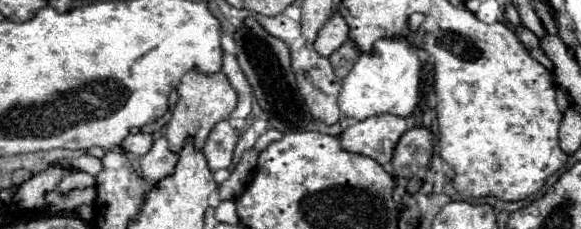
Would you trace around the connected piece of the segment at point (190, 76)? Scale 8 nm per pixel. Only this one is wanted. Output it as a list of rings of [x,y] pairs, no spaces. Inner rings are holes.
[[[197,69],[183,75],[181,85],[177,87],[177,93],[179,93],[179,101],[173,109],[171,121],[167,123],[167,131],[165,131],[169,149],[173,153],[179,153],[183,149],[187,137],[191,137],[195,149],[201,151],[211,127],[223,119],[229,119],[229,115],[233,113],[233,109],[237,105],[237,93],[233,91],[233,87],[229,87],[229,79],[225,79],[225,75],[221,75],[221,71],[213,73],[213,75],[205,75]]]

